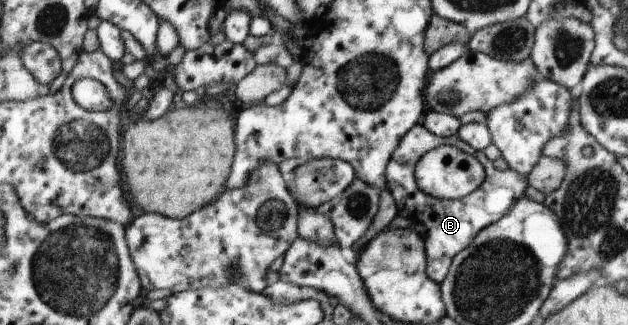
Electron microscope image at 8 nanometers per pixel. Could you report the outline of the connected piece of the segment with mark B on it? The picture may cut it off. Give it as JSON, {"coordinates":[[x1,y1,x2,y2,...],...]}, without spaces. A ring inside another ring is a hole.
{"coordinates":[[421,123,412,126,404,134,403,140,396,146,384,170,387,181,387,189,393,197,396,214,408,218,413,223,421,223,425,227,423,238,425,239,425,250,428,252,427,275,433,282,439,284,448,274,452,258,460,250,463,250,473,240,473,237,501,218,515,204,516,198,524,192,528,186,527,177,520,177,511,169,497,170,491,165,491,160,483,151,473,150,465,141,456,134,450,137,438,137,429,132],[439,145,451,145,457,147,461,152,474,156,484,167,484,182,472,193,458,199,434,199,425,194,422,187,415,179,416,162,424,156,428,150]]}

